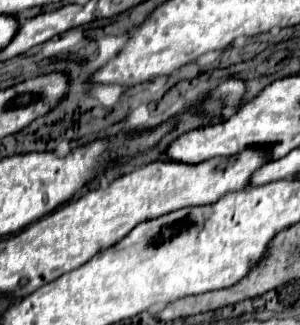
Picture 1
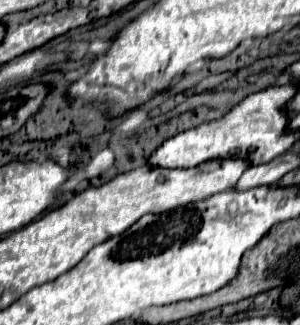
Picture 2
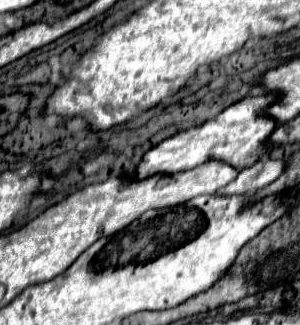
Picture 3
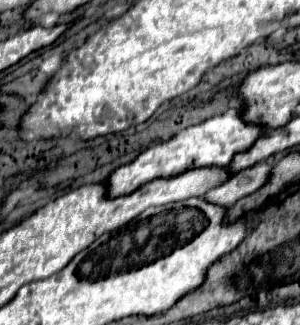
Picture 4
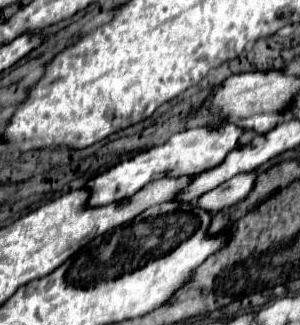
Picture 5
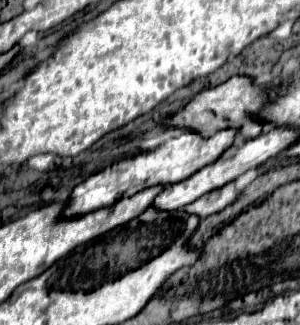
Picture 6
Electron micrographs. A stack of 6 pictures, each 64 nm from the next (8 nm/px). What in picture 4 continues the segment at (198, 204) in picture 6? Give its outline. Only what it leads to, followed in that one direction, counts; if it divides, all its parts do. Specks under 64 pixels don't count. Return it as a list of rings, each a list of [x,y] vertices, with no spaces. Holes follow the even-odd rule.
[[[260,162],[252,168],[238,172],[236,176],[230,176],[224,184],[220,184],[220,188],[212,188],[212,192],[206,192],[204,198],[212,204],[232,206],[236,200],[256,192],[268,180],[268,176],[270,176],[270,164]]]

